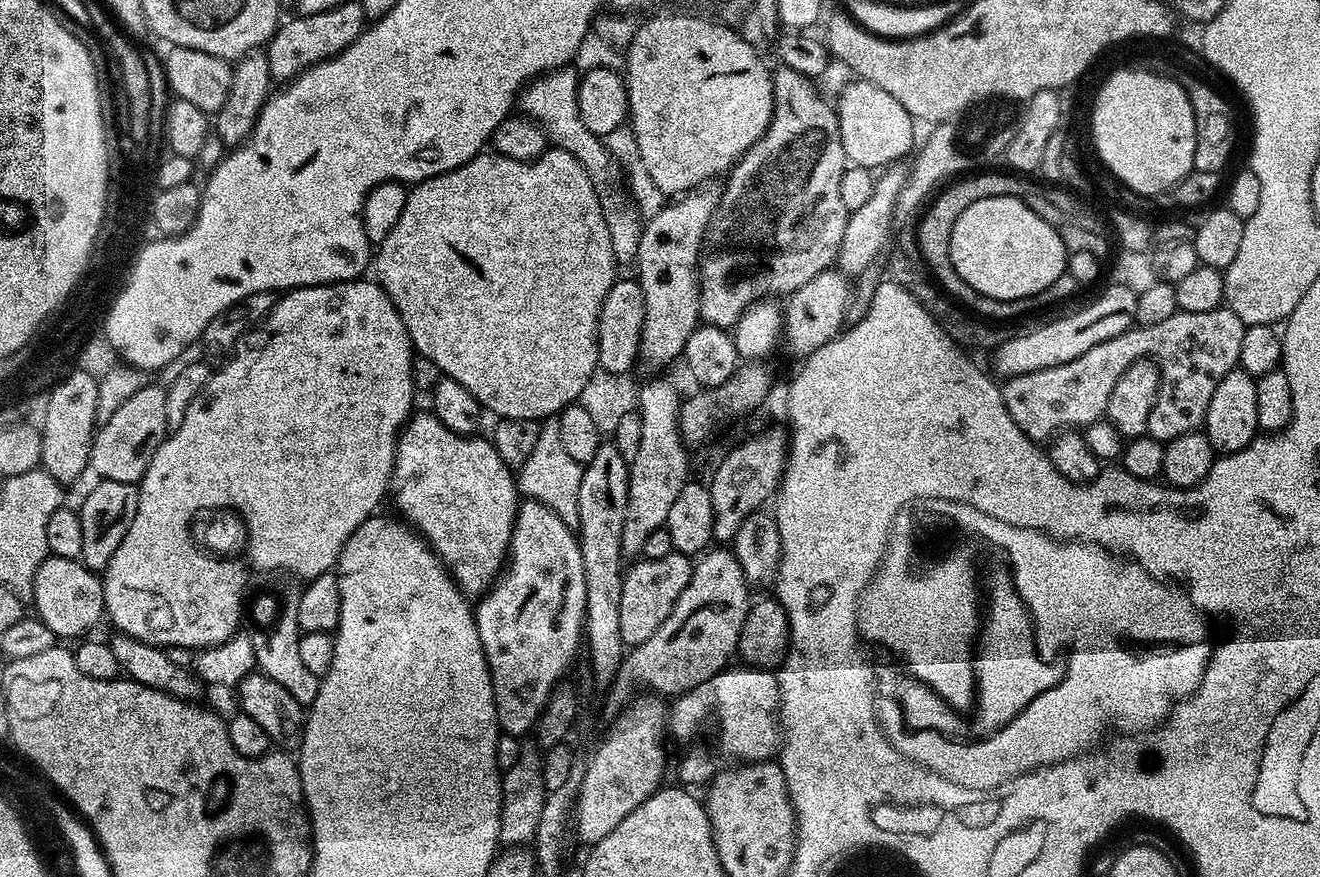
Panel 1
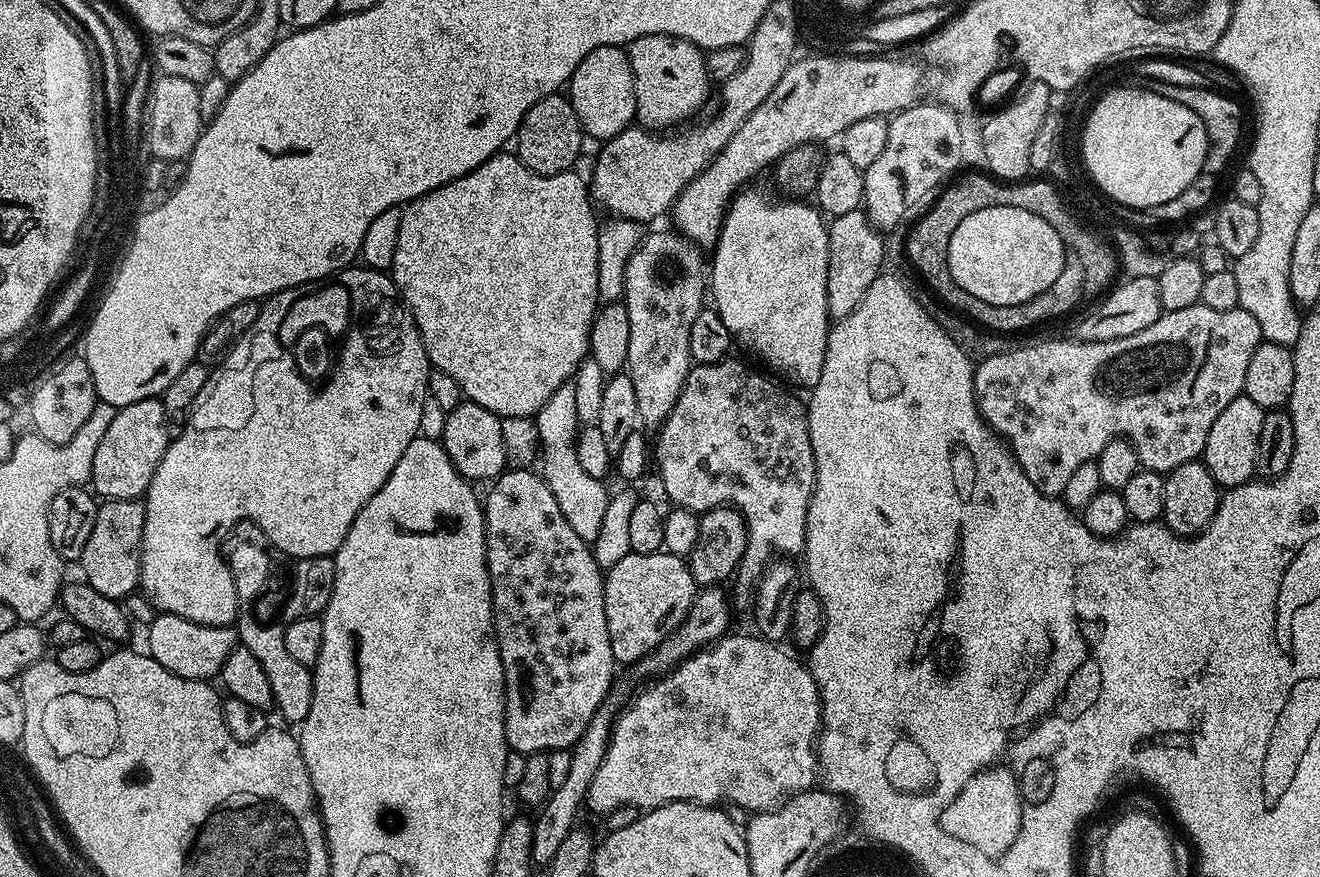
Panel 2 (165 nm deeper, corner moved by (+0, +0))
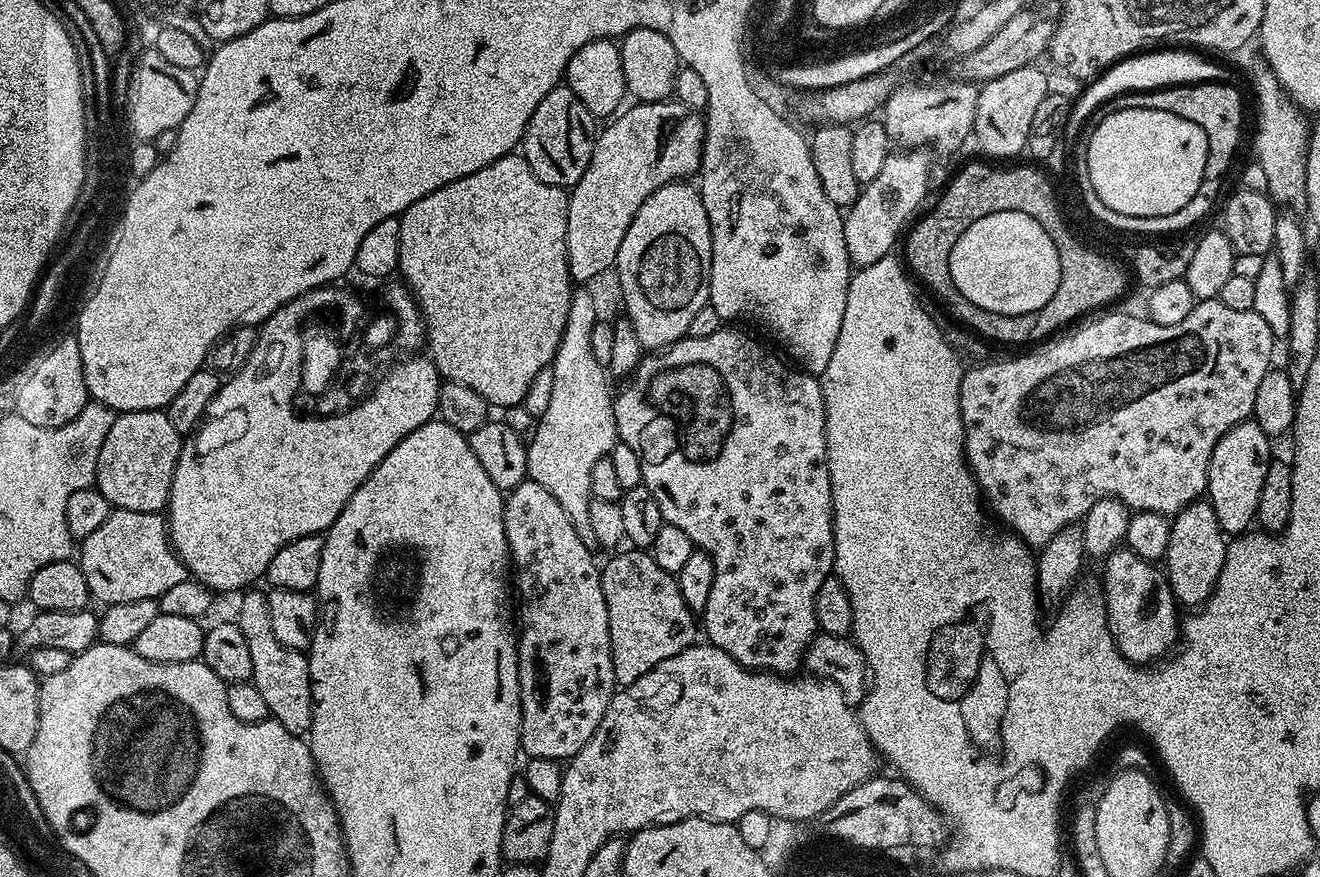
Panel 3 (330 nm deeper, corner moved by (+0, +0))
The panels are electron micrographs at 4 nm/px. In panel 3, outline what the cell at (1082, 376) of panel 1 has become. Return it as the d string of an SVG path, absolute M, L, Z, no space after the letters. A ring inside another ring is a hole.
M1218 298L1197 302L1190 314L1186 314L1182 322L1174 322L1174 326L1156 324L1151 318L1145 318L1143 315L1127 316L1124 312L1111 312L1092 318L1097 320L1089 319L1084 322L1089 324L1081 323L1077 332L1069 331L1067 334L1037 343L1040 345L1033 352L1024 352L1021 356L1012 356L1009 360L998 361L997 364L977 363L969 367L962 378L960 417L964 423L964 455L968 458L972 477L976 479L976 485L980 487L987 503L989 500L990 503L996 504L996 516L1005 524L1003 527L1011 530L1025 544L1036 550L1049 544L1054 534L1058 534L1058 530L1083 521L1090 506L1094 506L1094 502L1101 500L1103 496L1118 497L1129 510L1160 512L1169 518L1182 511L1187 504L1201 499L1208 490L1210 454L1214 454L1218 438L1222 438L1226 430L1238 426L1253 415L1258 386L1274 364L1272 347L1278 344L1278 340L1272 335L1270 326L1266 326L1266 322L1257 312L1230 310L1230 306L1222 306Z

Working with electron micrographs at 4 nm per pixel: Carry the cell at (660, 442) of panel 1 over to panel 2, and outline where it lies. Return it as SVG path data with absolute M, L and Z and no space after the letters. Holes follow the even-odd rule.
M675 230L649 231L634 250L626 266L622 297L624 309L630 318L630 350L626 373L634 384L639 423L645 429L656 430L664 423L670 410L674 410L682 394L682 386L694 367L690 354L690 326L694 326L694 318L698 318L706 304L706 260L700 255L701 249Z

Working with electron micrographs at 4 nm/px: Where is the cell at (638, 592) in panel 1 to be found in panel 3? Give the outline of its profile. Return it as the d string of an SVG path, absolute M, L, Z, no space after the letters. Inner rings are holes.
M617 551L617 556L608 565L603 565L600 573L610 622L614 674L620 686L638 682L638 678L654 670L658 662L674 658L674 654L691 648L698 636L697 617L692 608L686 606L686 598L682 598L675 575L662 570L662 566L654 562L651 551L628 551L632 552Z

